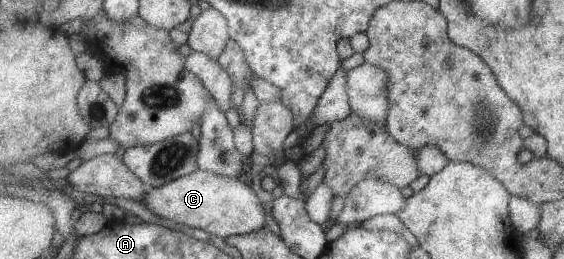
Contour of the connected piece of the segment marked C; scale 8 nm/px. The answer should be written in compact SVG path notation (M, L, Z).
M201 168L161 187L149 187L148 199L143 205L160 217L193 229L203 229L224 240L231 236L250 234L266 226L267 213L263 201L251 185L237 179L237 176L224 176Z

